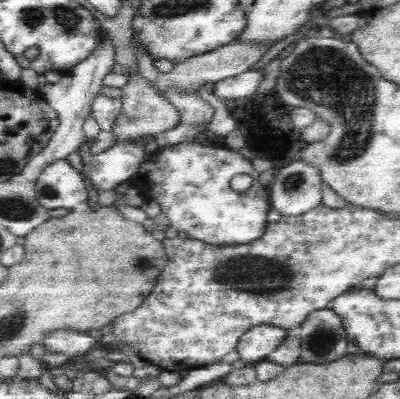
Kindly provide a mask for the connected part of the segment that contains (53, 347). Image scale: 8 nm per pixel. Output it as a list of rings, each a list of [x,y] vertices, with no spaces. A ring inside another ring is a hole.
[[[66,330],[52,332],[42,343],[48,347],[50,352],[64,354],[70,360],[76,358],[76,356],[84,356],[92,348],[100,346],[98,340],[87,333],[66,332]]]

